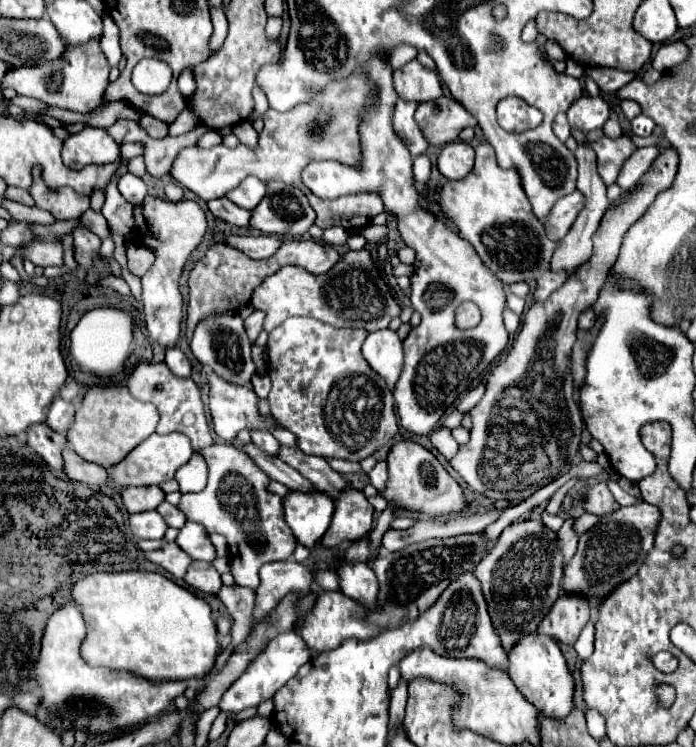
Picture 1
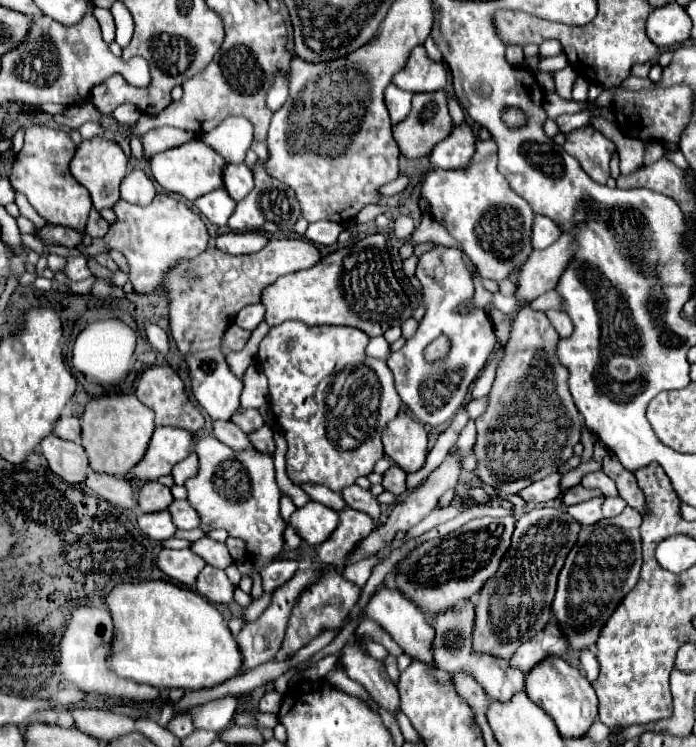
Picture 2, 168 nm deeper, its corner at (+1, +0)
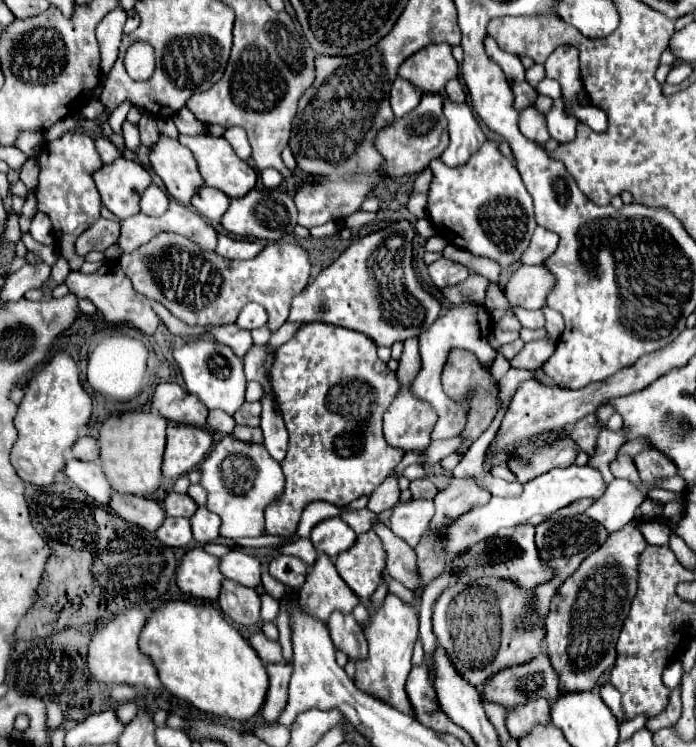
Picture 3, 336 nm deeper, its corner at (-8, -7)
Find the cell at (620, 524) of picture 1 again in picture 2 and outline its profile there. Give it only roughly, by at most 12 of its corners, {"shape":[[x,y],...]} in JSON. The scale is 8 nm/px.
{"shape":[[640,513],[582,527],[552,605],[594,647],[642,567]]}

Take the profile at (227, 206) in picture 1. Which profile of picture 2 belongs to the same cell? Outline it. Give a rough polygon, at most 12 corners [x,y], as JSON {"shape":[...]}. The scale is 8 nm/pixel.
{"shape":[[226,189],[198,197],[194,205],[206,219],[226,227],[236,201]]}

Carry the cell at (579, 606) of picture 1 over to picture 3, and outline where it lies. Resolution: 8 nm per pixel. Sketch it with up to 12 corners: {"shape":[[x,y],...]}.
{"shape":[[541,652],[477,688],[483,702],[513,710],[557,700],[557,672]]}

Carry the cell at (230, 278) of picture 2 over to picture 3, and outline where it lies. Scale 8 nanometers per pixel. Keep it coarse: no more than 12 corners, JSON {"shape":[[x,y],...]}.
{"shape":[[161,232],[117,260],[137,292],[189,326],[247,302],[277,330],[309,256],[267,244],[227,260]]}

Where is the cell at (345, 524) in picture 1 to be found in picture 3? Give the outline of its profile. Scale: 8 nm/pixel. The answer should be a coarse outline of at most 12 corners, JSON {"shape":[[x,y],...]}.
{"shape":[[371,530],[339,554],[345,584],[367,602],[381,584],[387,554]]}

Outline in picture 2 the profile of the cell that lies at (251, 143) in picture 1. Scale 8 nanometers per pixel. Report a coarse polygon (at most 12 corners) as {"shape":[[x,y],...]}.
{"shape":[[254,165],[254,189],[236,205],[232,231],[290,231],[296,193]]}

